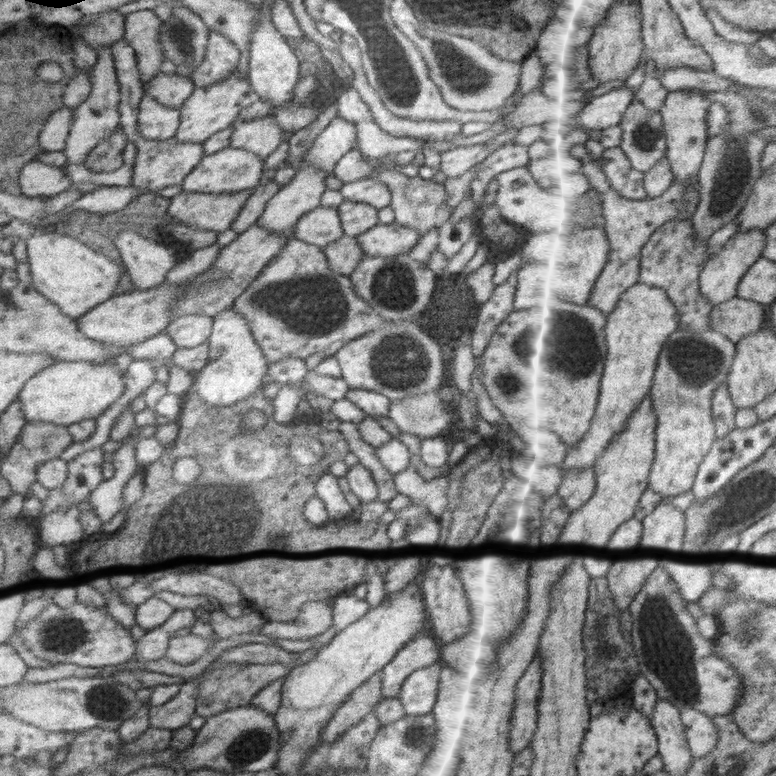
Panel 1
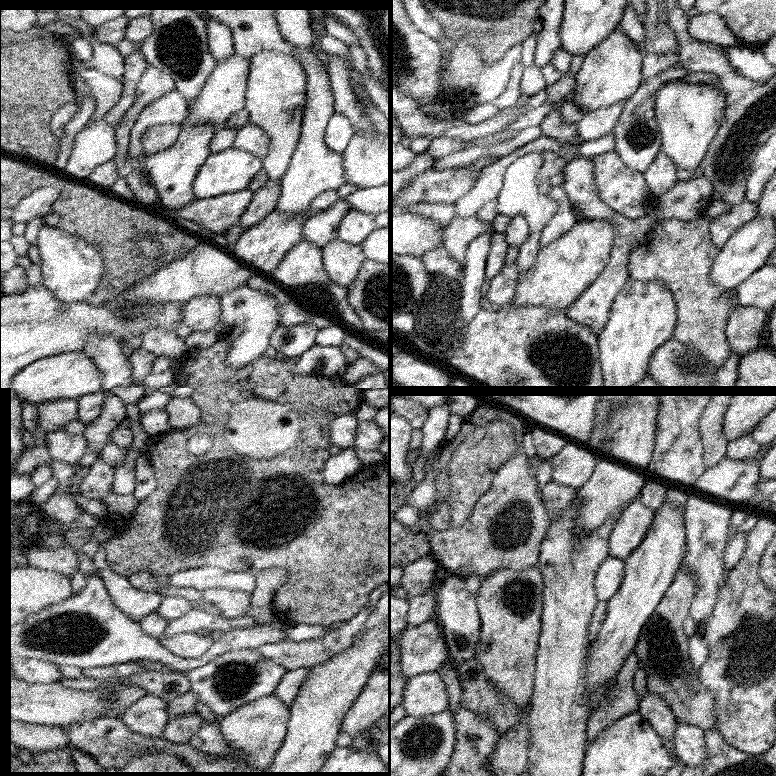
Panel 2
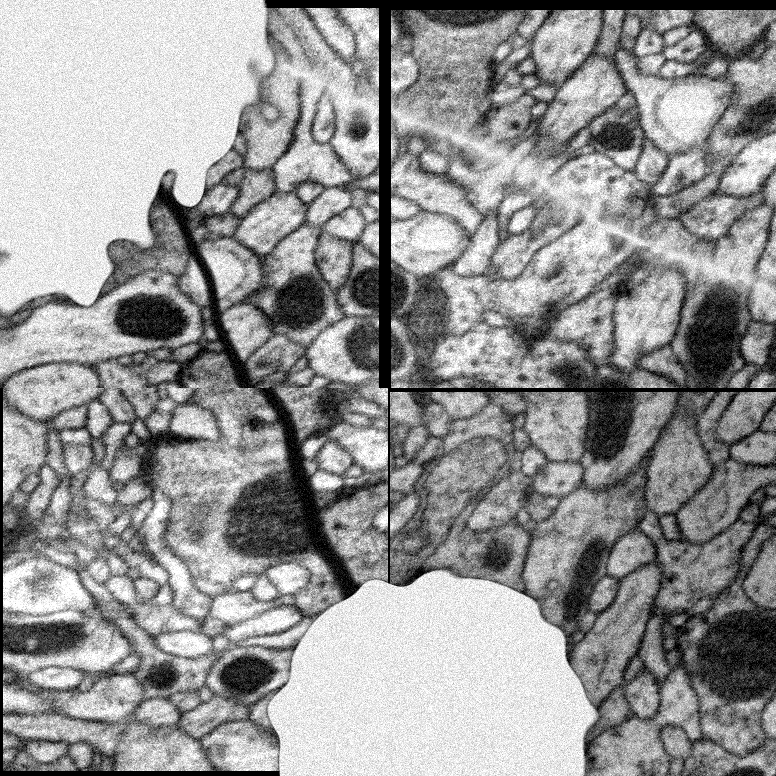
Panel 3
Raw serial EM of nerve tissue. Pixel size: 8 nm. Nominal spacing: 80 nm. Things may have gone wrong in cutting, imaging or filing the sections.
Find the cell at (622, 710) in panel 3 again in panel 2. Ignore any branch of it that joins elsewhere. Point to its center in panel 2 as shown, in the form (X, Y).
(623, 700)

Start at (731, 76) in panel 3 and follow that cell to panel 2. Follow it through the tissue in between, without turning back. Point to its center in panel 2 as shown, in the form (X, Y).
(754, 110)

